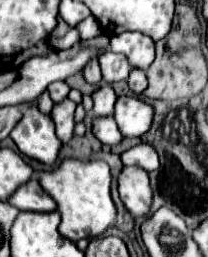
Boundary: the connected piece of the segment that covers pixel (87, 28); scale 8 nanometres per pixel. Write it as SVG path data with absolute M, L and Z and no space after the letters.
M88 16L86 20L82 20L78 26L74 26L78 32L80 32L80 40L90 40L90 38L96 38L100 32L100 26L96 22L94 16Z

